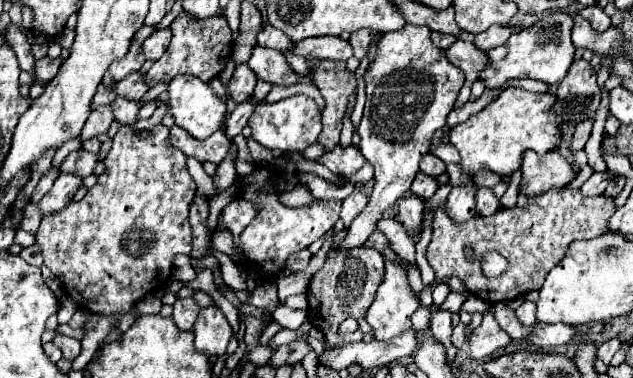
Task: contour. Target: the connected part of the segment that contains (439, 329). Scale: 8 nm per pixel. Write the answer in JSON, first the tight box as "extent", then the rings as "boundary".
{"extent":[430,310,456,362],"boundary":[[[442,310],[442,312],[436,312],[430,320],[432,324],[432,332],[434,336],[438,336],[438,340],[446,346],[446,352],[448,352],[448,362],[454,360],[454,354],[456,354],[456,346],[452,344],[450,336],[452,336],[452,322],[450,322],[450,312],[448,310]]]}

